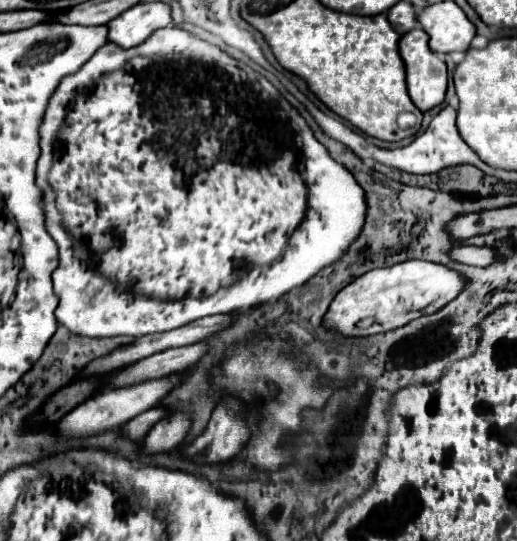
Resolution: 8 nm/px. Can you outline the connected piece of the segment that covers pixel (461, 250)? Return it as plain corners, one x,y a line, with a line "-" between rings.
460,244
456,248
452,248
448,252
452,262
460,262
460,264
468,264
468,266
488,266
490,262
496,260
494,250
492,248
478,248
478,246
468,246
468,244

